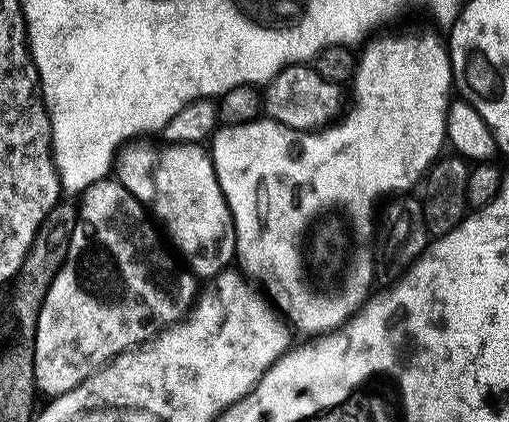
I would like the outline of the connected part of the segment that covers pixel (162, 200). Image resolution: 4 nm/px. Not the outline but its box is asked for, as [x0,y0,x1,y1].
[117,144,237,280]

